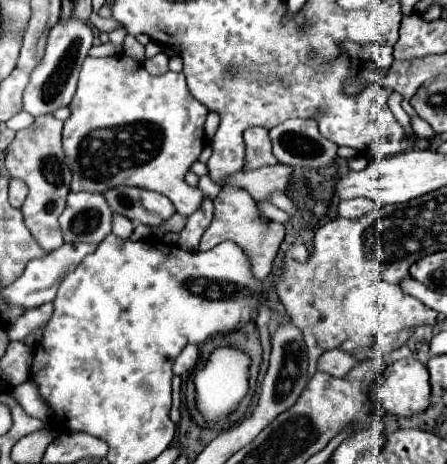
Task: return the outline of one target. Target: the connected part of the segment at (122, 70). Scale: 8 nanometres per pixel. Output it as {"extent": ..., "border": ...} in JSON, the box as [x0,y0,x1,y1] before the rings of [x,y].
{"extent":[62,54,208,216],"border":[[[114,54],[106,58],[88,56],[80,70],[74,100],[68,108],[70,118],[64,122],[62,142],[66,164],[72,170],[72,192],[88,190],[102,194],[116,184],[132,184],[164,194],[182,216],[194,214],[208,198],[200,188],[188,186],[184,180],[186,172],[198,160],[204,148],[204,120],[208,108],[188,92],[182,72],[150,76],[138,60],[126,54]]]}

